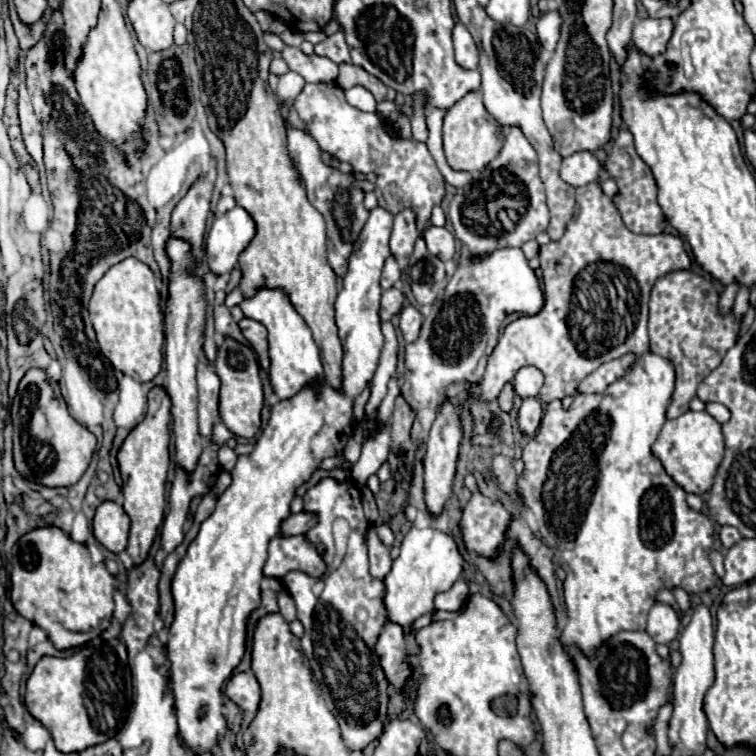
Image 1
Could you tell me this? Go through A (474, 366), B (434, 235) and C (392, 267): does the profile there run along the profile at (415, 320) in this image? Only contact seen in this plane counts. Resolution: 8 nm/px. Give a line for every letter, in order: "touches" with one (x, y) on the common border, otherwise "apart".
A: touches (419, 330)
B: apart
C: apart

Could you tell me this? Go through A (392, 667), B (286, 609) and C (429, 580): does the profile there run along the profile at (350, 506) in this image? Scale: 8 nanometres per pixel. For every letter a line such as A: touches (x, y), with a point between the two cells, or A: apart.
A: touches (378, 656)
B: touches (293, 601)
C: touches (383, 600)

